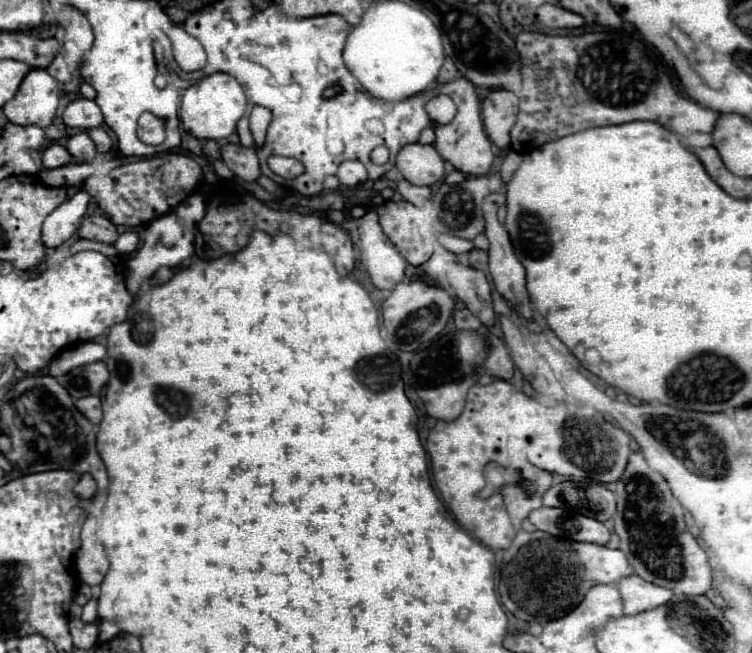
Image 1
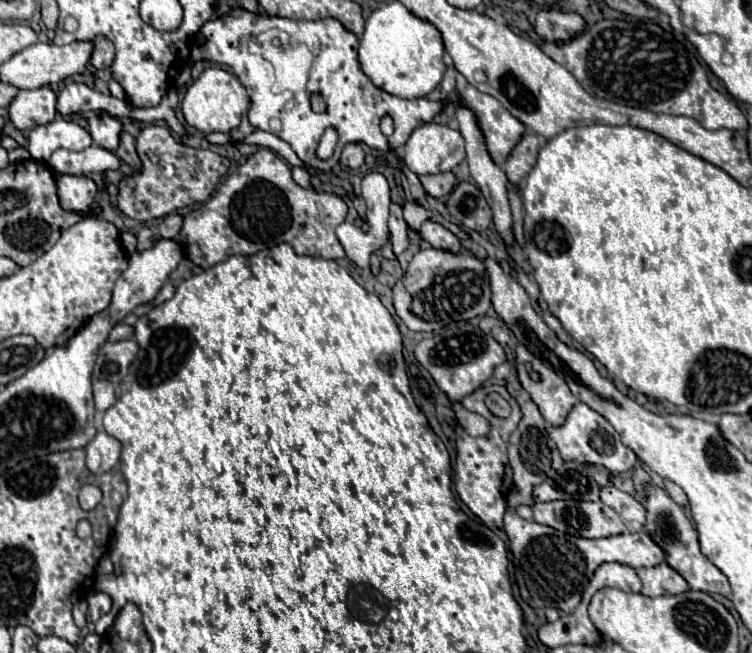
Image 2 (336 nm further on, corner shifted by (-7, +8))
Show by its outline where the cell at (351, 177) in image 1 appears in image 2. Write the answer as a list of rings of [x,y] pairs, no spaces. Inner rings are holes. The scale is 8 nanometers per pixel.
[[[347,144],[343,148],[343,154],[341,154],[341,164],[349,166],[349,168],[359,168],[365,160],[365,152],[361,150],[359,144]]]

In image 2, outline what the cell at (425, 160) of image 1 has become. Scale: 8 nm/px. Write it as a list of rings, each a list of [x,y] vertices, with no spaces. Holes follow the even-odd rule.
[[[427,122],[415,128],[403,146],[405,164],[415,174],[437,174],[453,170],[464,160],[465,155],[465,141],[459,130],[435,122]]]

